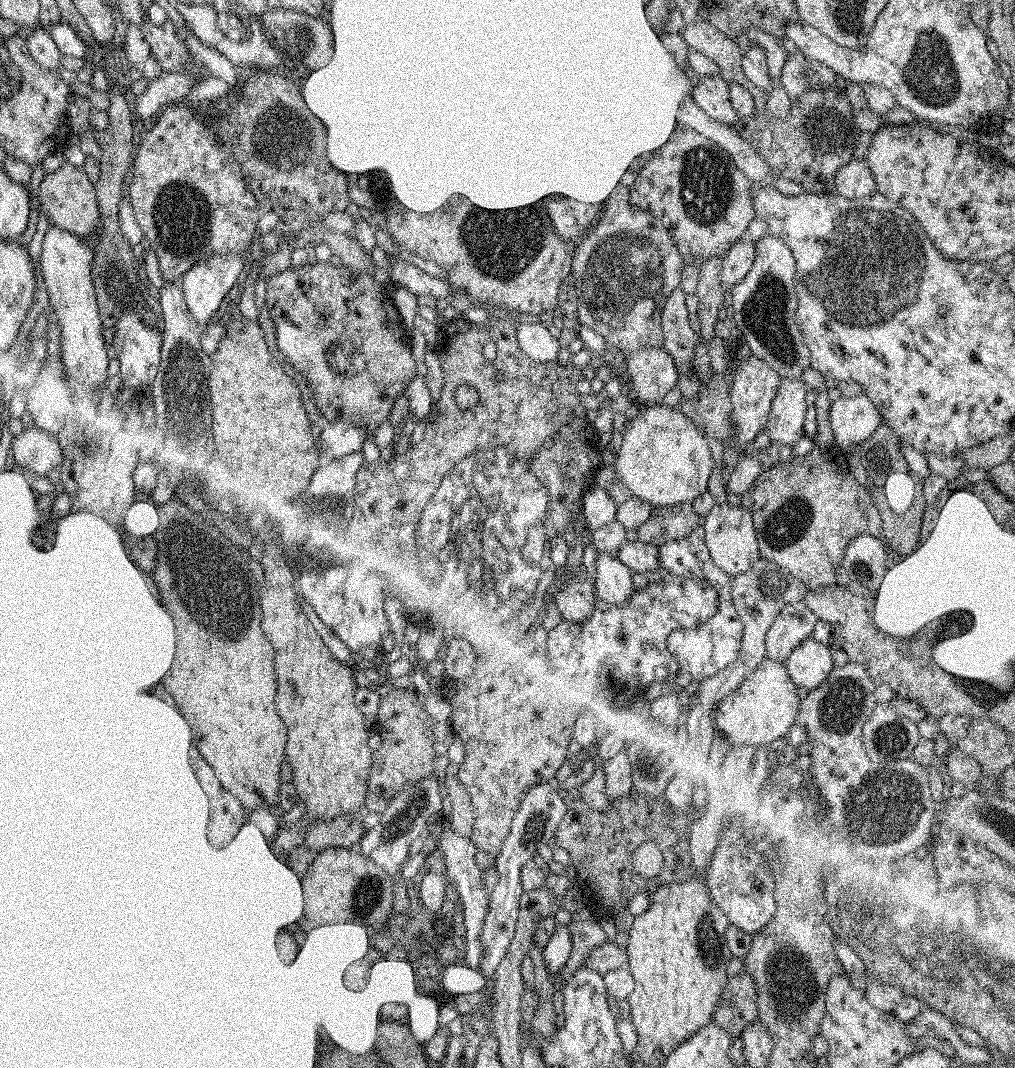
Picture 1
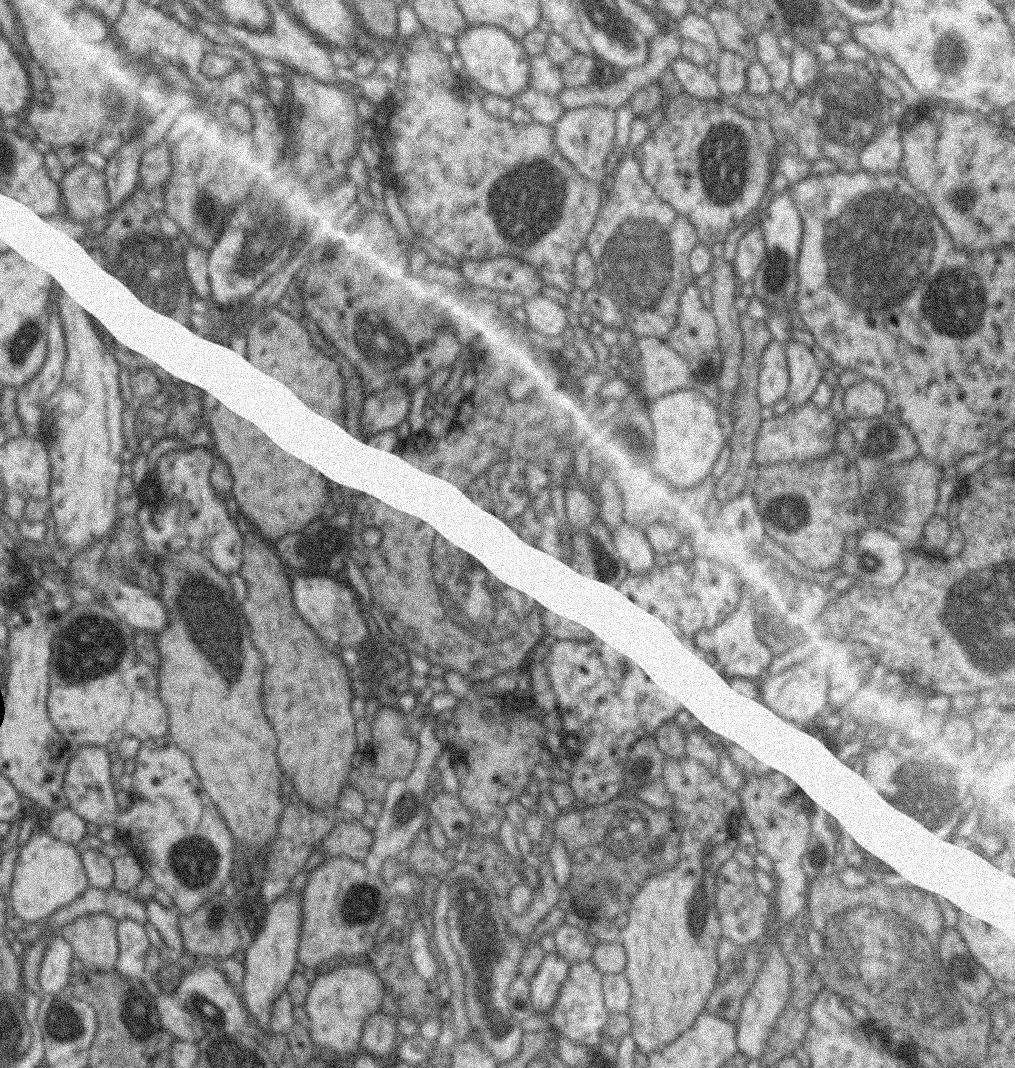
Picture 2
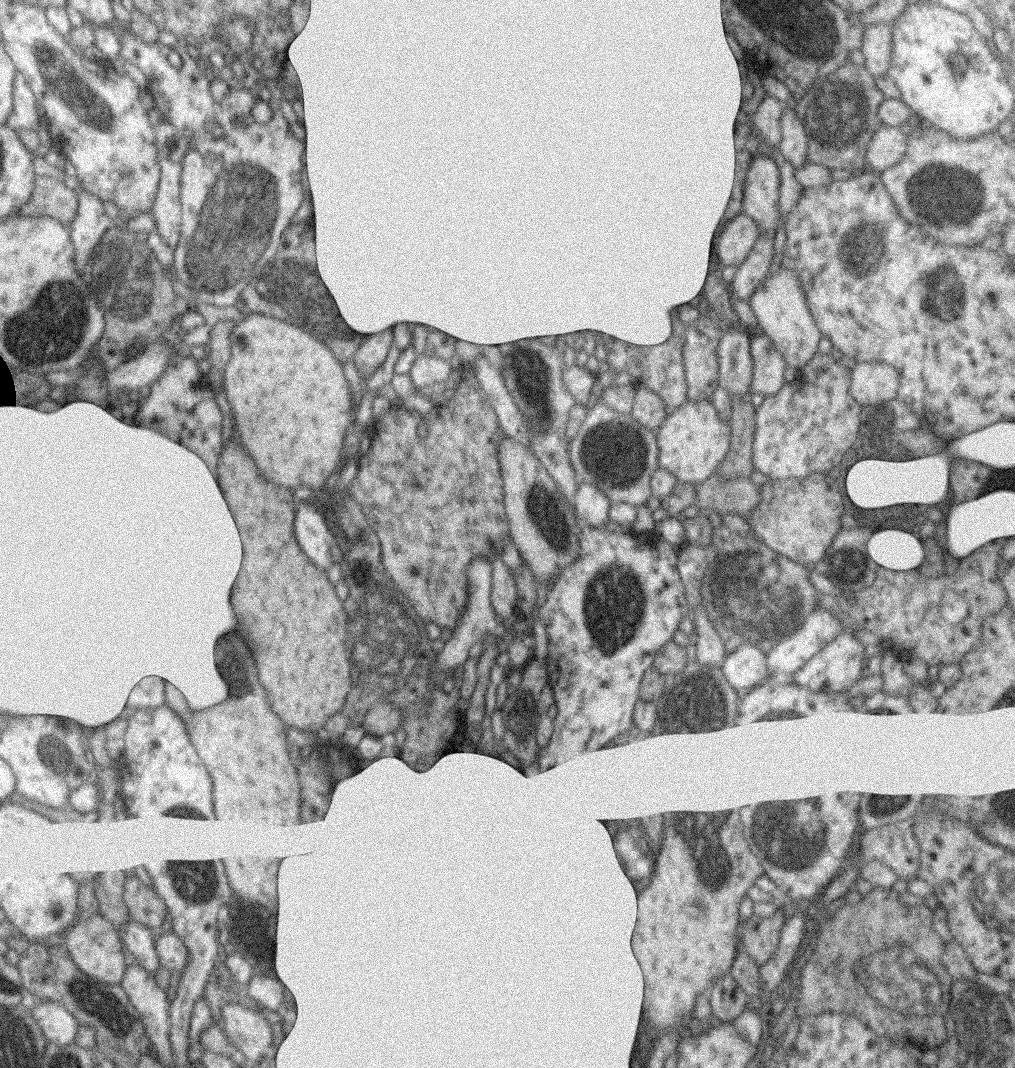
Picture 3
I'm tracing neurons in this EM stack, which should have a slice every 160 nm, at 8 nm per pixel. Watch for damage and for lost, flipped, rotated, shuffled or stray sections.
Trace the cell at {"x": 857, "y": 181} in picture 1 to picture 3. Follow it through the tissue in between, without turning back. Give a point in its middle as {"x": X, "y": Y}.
{"x": 890, "y": 145}

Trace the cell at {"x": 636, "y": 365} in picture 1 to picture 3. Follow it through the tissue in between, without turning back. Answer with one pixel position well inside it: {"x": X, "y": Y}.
{"x": 650, "y": 410}

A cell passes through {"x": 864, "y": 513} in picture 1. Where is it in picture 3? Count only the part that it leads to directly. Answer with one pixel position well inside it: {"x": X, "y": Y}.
{"x": 799, "y": 518}

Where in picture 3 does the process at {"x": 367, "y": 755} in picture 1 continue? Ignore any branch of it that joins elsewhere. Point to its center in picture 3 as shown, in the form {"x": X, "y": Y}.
{"x": 291, "y": 616}

